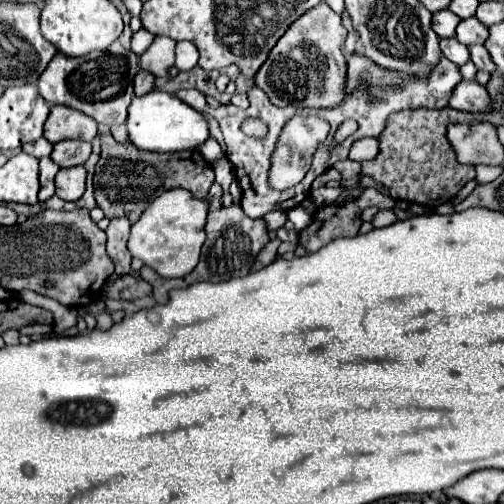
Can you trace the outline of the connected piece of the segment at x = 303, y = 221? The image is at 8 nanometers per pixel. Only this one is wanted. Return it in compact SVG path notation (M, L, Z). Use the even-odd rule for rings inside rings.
M303 205L293 207L293 209L287 213L287 217L289 217L289 221L293 221L293 225L295 225L295 231L297 231L297 233L299 233L301 229L305 229L305 227L309 225L309 221L311 221L311 215L303 209Z

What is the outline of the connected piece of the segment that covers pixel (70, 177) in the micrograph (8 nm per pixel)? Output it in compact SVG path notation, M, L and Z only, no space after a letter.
M73 167L73 169L61 169L55 177L57 185L57 197L63 201L77 201L85 193L85 167Z

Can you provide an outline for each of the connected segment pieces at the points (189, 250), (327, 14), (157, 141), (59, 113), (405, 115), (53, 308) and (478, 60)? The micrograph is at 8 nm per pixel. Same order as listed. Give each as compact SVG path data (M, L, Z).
M216 182L213 183L205 199L195 199L185 189L171 189L161 193L161 197L157 197L149 205L149 209L145 209L145 213L139 217L139 221L131 227L127 243L129 253L141 259L151 269L155 269L161 277L183 277L191 273L191 269L199 263L201 245L205 241L205 221L209 205L215 197L221 197L222 194L222 189Z
M327 3L309 9L271 49L267 61L255 75L255 85L267 93L275 107L339 105L345 89L345 55L341 53L345 37L347 29L341 25L341 17Z
M153 91L145 97L133 97L129 105L129 141L145 151L185 151L197 149L209 139L209 123L203 113L195 111L181 99L165 91Z
M63 105L51 107L51 113L45 121L45 137L51 143L63 141L63 139L93 141L95 135L97 135L97 123L85 113Z
M405 109L391 113L379 139L379 155L361 163L361 175L373 177L377 183L389 189L389 195L399 201L419 203L429 209L437 209L441 203L429 203L443 197L443 203L451 201L467 181L475 179L475 167L457 163L445 131L449 123L477 121L475 113L447 109Z
M21 291L19 299L23 299L25 303L39 305L39 307L51 311L53 317L55 317L55 323L53 323L53 331L55 333L63 333L63 331L75 327L75 323L77 323L77 315L79 313L77 313L75 307L65 307L65 305L61 305L55 299L49 299L45 295L39 295L39 293L33 293L33 291Z
M469 45L469 55L471 55L471 61L475 63L477 69L483 69L487 73L495 73L497 71L483 45Z

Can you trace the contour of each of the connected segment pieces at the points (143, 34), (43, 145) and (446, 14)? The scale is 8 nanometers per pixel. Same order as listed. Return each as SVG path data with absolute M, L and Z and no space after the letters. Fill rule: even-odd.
M139 29L139 31L133 33L133 37L131 37L131 51L137 53L137 55L141 55L141 53L151 45L153 39L155 39L155 37L153 37L149 31Z
M41 137L41 139L37 139L37 141L29 143L29 145L23 145L23 151L33 155L33 157L37 157L37 159L41 159L41 157L49 157L51 155L53 145L45 137Z
M449 9L445 11L437 11L433 13L433 31L439 35L439 37L455 37L455 27L461 19L451 13Z

